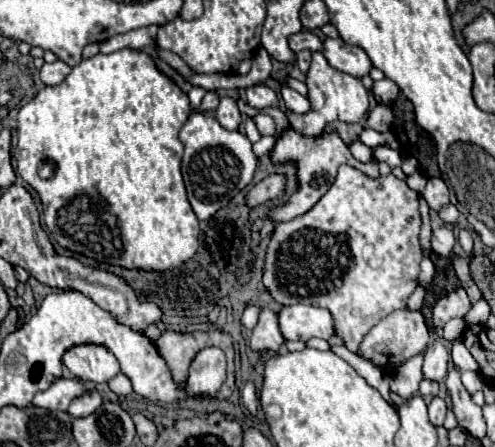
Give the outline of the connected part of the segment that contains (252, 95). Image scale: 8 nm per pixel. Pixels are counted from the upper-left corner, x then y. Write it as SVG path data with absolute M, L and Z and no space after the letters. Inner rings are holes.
M256 84L246 88L246 102L254 108L268 108L268 106L278 106L278 96L272 88L264 84Z

